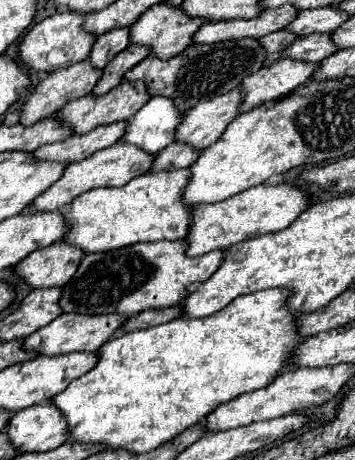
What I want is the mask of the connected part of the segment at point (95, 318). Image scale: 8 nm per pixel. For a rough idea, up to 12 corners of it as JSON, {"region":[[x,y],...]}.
{"region":[[64,313],[28,335],[26,351],[98,351],[126,317]]}

